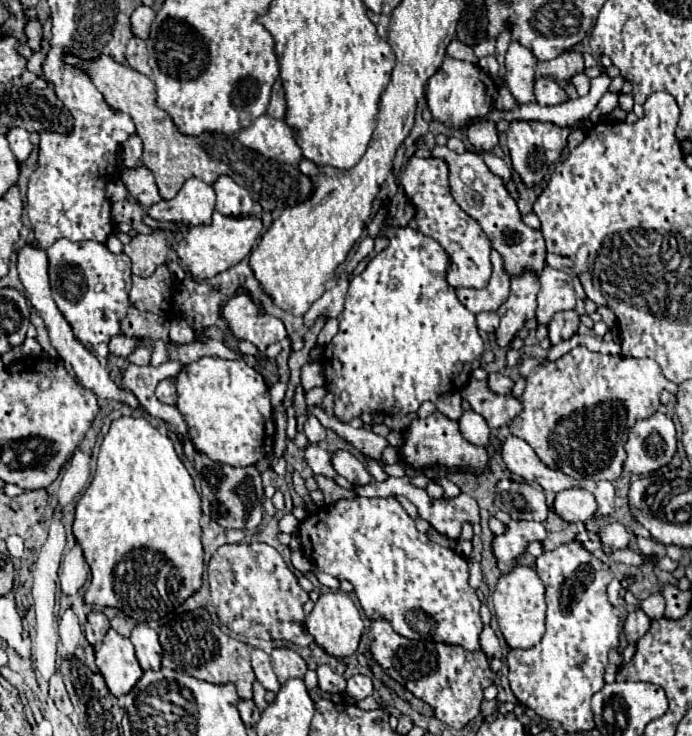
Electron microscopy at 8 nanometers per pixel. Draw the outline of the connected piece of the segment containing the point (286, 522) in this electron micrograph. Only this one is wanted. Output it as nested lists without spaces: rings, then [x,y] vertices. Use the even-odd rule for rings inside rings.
[[[287,512],[287,514],[279,520],[279,530],[285,532],[285,534],[297,532],[297,526],[299,526],[299,522],[297,522],[297,518],[295,518],[291,512]]]

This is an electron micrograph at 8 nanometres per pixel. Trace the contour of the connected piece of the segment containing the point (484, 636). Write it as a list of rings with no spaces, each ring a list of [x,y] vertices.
[[[487,624],[485,628],[483,628],[483,632],[479,634],[479,644],[481,644],[481,652],[487,656],[487,660],[489,660],[489,666],[491,666],[491,670],[493,672],[497,672],[497,670],[501,670],[501,644],[499,644],[499,638],[495,636],[495,632],[491,630],[491,626]]]

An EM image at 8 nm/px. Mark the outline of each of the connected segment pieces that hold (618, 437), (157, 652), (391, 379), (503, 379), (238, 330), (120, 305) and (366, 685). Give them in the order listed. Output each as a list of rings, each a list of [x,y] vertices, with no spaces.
[[[585,346],[573,348],[569,354],[561,356],[557,362],[547,362],[547,364],[543,364],[543,362],[537,360],[537,358],[523,360],[523,362],[521,362],[521,376],[527,378],[527,388],[525,388],[525,392],[523,392],[523,396],[521,396],[523,412],[509,424],[511,434],[517,436],[517,438],[521,438],[521,440],[525,440],[525,442],[539,454],[539,458],[541,458],[549,468],[559,468],[561,472],[565,472],[567,476],[573,476],[573,478],[577,478],[577,480],[583,480],[583,478],[589,478],[589,480],[615,480],[615,478],[619,478],[619,474],[621,474],[621,470],[623,470],[625,456],[627,456],[623,446],[625,446],[625,442],[627,442],[627,434],[629,434],[631,426],[633,426],[637,420],[649,418],[651,414],[657,412],[657,408],[661,406],[659,394],[665,390],[665,386],[667,386],[667,382],[669,382],[669,380],[663,376],[659,364],[657,364],[655,360],[651,360],[651,358],[625,358],[625,356],[621,356],[621,354],[619,354],[619,356],[611,356],[611,354],[591,352],[591,350],[587,350]]]
[[[137,624],[131,632],[131,642],[137,652],[137,660],[143,670],[159,670],[161,668],[161,644],[158,633],[147,624]]]
[[[385,222],[381,230],[389,238],[389,246],[349,282],[345,310],[337,318],[339,332],[323,348],[321,356],[325,384],[333,394],[333,414],[345,424],[365,412],[405,416],[417,412],[425,400],[435,402],[445,392],[463,390],[471,378],[471,362],[481,358],[485,350],[475,314],[457,300],[455,288],[445,280],[449,266],[447,252],[417,228],[393,228]]]
[[[489,374],[489,388],[495,392],[495,394],[511,394],[511,388],[513,388],[513,380],[505,374]]]
[[[233,296],[223,306],[223,318],[239,340],[249,340],[259,350],[287,336],[283,322],[275,316],[259,314],[251,296]]]
[[[67,238],[57,240],[49,250],[49,278],[51,278],[51,290],[57,308],[65,316],[65,320],[71,324],[75,338],[81,344],[99,344],[109,342],[111,336],[121,334],[119,332],[119,316],[127,312],[129,300],[127,292],[131,290],[131,260],[127,254],[111,254],[105,244],[87,240],[87,242],[71,242]]]
[[[355,674],[347,680],[347,688],[345,688],[345,696],[353,698],[355,702],[361,702],[363,698],[371,696],[373,692],[373,682],[371,678],[363,676],[363,674]]]

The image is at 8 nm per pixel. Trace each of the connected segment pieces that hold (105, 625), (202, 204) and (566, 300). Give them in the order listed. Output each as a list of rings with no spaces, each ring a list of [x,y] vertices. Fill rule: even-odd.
[[[93,610],[84,625],[85,637],[92,646],[101,644],[109,628],[110,621],[106,615],[100,610]]]
[[[187,180],[173,200],[161,200],[147,208],[147,216],[155,220],[183,222],[189,228],[209,224],[215,210],[215,190],[201,180]]]
[[[545,266],[543,274],[539,276],[541,290],[537,296],[537,324],[549,326],[551,318],[561,310],[573,310],[575,308],[575,290],[571,284],[571,278],[555,270],[551,266]]]

